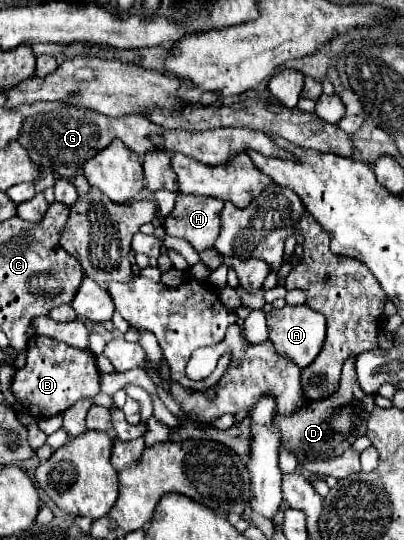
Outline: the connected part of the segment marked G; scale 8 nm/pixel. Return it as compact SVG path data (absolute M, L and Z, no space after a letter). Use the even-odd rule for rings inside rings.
M68 105L62 109L54 109L50 113L28 117L18 141L22 143L22 147L26 147L34 165L48 167L58 177L74 179L78 171L84 167L84 163L94 155L98 155L98 151L106 149L114 139L120 139L126 147L130 147L130 151L134 151L140 157L144 157L150 151L160 151L160 147L150 137L162 135L162 131L164 131L162 127L154 125L146 117L130 115L126 119L120 119L120 117L114 119L114 117L98 115L96 111L90 111L90 109Z

